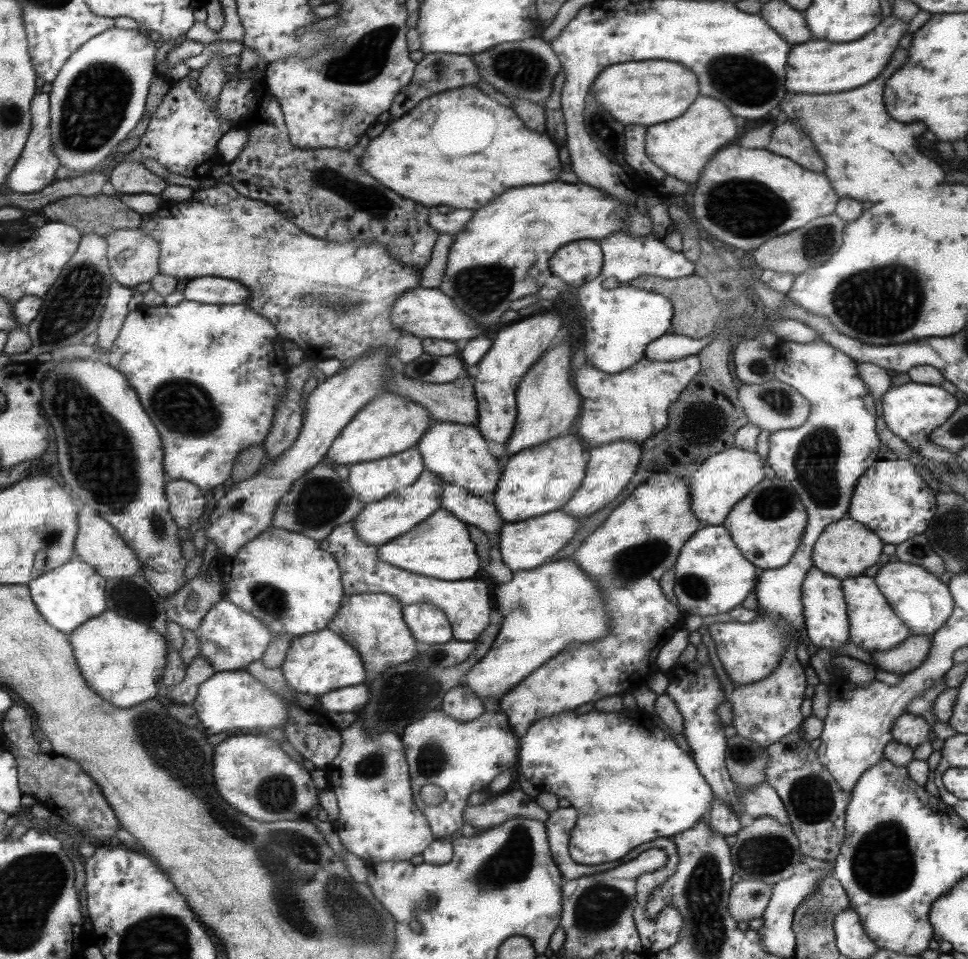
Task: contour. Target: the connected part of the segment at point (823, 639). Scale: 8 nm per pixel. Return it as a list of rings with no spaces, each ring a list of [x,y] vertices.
[[[813,567],[802,583],[805,606],[805,630],[814,646],[837,650],[850,641],[850,622],[842,581]]]

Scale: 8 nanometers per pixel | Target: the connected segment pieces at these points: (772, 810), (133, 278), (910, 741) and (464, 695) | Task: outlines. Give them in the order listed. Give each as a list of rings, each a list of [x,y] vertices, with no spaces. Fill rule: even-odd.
[[[762,782],[754,789],[746,790],[738,795],[738,798],[743,805],[744,812],[752,818],[771,817],[782,825],[790,826],[784,803],[768,782]]]
[[[122,229],[105,236],[110,242],[111,268],[127,288],[151,282],[160,274],[161,245],[138,229]]]
[[[908,712],[897,718],[893,728],[893,741],[898,741],[909,748],[916,749],[930,739],[932,726],[922,716]]]
[[[463,683],[445,694],[442,711],[452,716],[454,720],[470,722],[484,714],[485,708],[483,701],[472,690],[468,690],[466,684]]]

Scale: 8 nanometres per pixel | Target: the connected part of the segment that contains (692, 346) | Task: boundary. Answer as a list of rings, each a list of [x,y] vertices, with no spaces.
[[[714,332],[701,340],[683,335],[666,334],[646,346],[645,358],[648,358],[648,360],[664,360],[664,362],[670,362],[670,360],[680,360],[680,358],[694,356],[704,346],[711,344],[714,338]]]

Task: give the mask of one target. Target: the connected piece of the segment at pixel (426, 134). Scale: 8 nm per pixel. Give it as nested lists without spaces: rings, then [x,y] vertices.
[[[464,86],[464,88],[454,88],[446,90],[438,94],[434,94],[424,100],[421,100],[416,108],[410,110],[404,116],[392,121],[386,126],[383,132],[377,137],[371,139],[363,151],[359,151],[359,156],[362,158],[362,169],[366,170],[366,174],[374,176],[380,184],[386,184],[386,188],[390,188],[392,192],[398,192],[400,196],[406,196],[410,200],[418,200],[420,204],[426,206],[454,206],[454,208],[470,208],[470,210],[478,210],[482,206],[486,206],[492,198],[500,196],[502,192],[506,192],[508,188],[516,188],[516,186],[526,186],[526,184],[546,184],[546,182],[554,182],[560,173],[560,158],[558,157],[559,148],[556,148],[556,142],[552,144],[552,140],[546,134],[536,134],[530,132],[530,129],[521,117],[511,107],[506,107],[491,98],[484,92],[480,92],[474,86]]]

